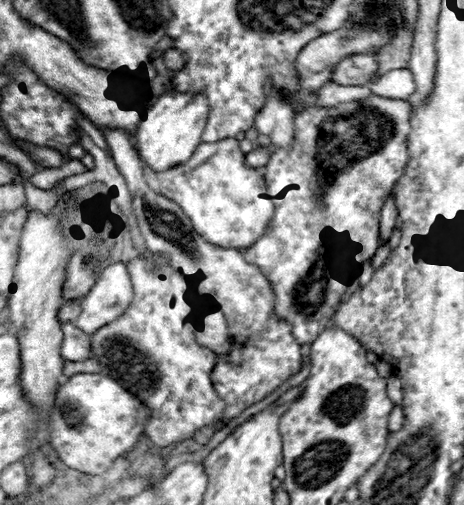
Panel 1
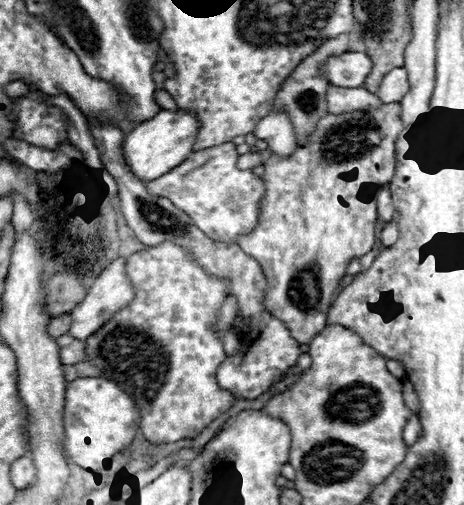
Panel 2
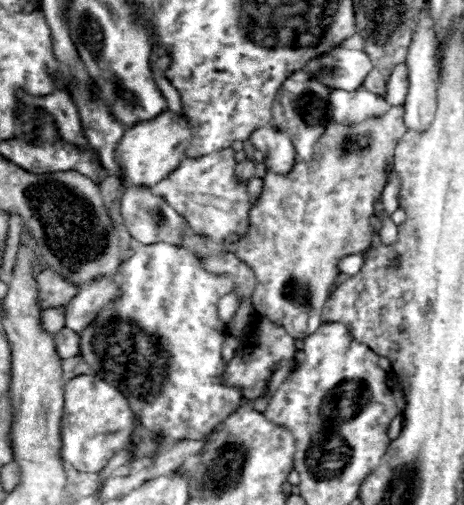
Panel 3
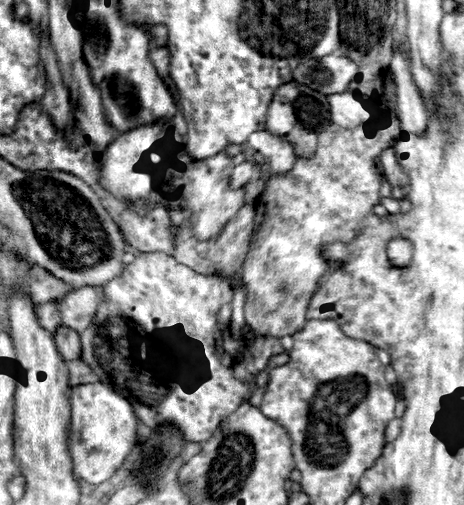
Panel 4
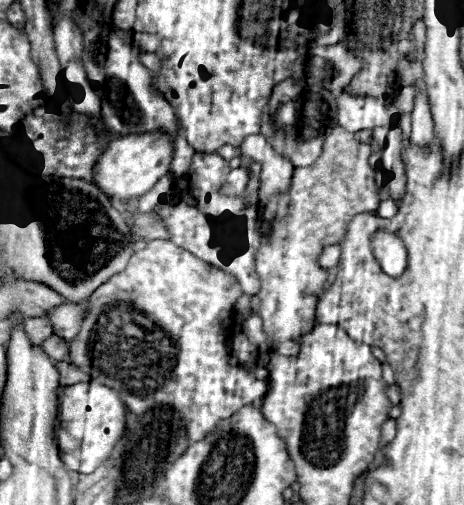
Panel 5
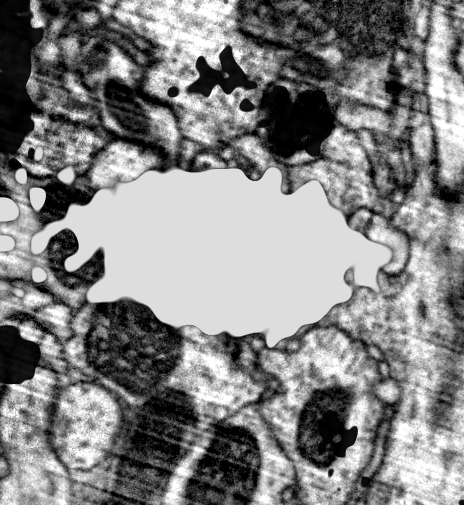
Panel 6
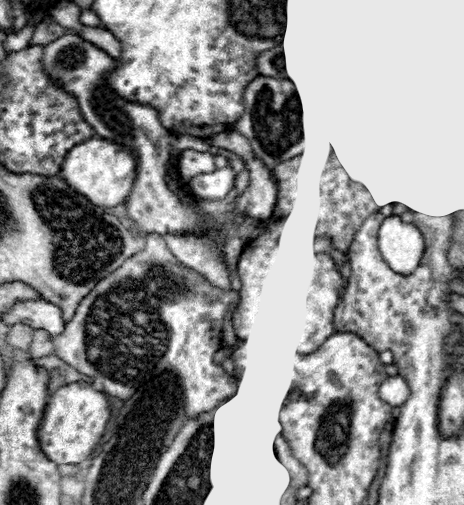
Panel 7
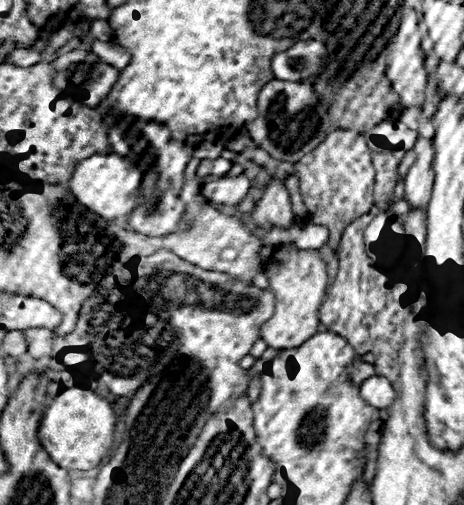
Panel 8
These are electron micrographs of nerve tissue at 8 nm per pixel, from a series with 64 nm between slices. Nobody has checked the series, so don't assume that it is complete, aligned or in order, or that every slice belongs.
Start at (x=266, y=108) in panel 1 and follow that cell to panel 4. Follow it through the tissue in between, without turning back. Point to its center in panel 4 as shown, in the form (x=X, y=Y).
(x=280, y=157)

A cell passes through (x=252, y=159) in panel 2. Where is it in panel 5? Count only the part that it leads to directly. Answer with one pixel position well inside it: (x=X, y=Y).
(x=237, y=180)

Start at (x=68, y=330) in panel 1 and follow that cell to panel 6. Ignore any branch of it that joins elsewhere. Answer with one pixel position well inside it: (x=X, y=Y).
(x=51, y=347)

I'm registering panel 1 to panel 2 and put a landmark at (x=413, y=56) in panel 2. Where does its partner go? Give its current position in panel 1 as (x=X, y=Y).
(x=416, y=57)

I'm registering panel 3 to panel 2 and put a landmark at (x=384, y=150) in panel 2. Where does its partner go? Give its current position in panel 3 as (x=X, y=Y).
(x=388, y=152)

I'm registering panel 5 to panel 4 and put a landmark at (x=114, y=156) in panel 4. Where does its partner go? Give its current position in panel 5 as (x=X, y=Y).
(x=119, y=154)

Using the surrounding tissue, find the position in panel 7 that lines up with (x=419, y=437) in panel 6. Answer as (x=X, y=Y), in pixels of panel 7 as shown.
(x=427, y=439)

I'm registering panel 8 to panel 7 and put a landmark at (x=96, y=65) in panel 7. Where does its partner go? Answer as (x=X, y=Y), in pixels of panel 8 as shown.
(x=112, y=78)

